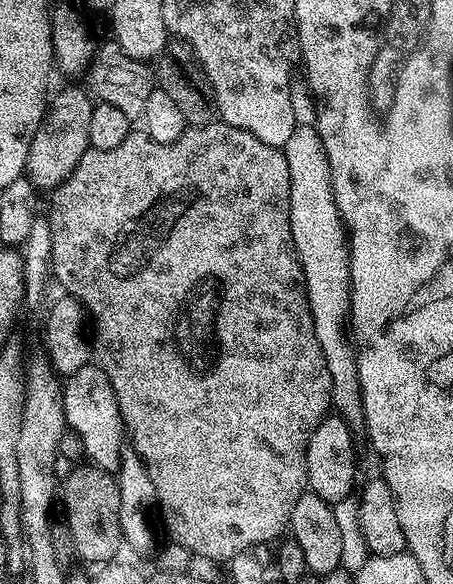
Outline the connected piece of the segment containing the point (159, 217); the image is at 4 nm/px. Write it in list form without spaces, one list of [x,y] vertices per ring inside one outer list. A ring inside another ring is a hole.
[[[211,122],[198,127],[187,126],[180,134],[180,138],[176,138],[176,142],[167,144],[156,142],[146,135],[145,131],[132,130],[128,134],[128,138],[124,138],[124,142],[120,142],[120,146],[114,147],[113,150],[87,148],[84,158],[80,158],[80,162],[76,162],[76,170],[72,170],[72,174],[68,174],[65,182],[53,189],[51,196],[54,197],[50,200],[48,227],[51,232],[50,266],[53,279],[58,279],[58,284],[62,287],[61,291],[67,296],[73,296],[88,313],[88,320],[92,325],[93,355],[96,357],[98,367],[104,370],[104,374],[108,374],[108,382],[112,382],[112,390],[116,394],[116,406],[120,410],[120,418],[125,435],[128,437],[129,447],[142,459],[148,472],[148,478],[152,478],[156,508],[162,511],[162,520],[166,523],[167,530],[170,531],[169,539],[175,544],[184,546],[195,557],[203,556],[206,560],[222,560],[222,562],[228,562],[242,552],[254,550],[257,544],[266,544],[269,540],[277,541],[287,531],[292,506],[296,506],[296,498],[300,498],[300,494],[307,491],[306,451],[308,442],[312,438],[316,426],[320,426],[320,422],[326,419],[331,411],[334,399],[332,374],[328,374],[328,362],[324,362],[320,342],[316,342],[310,303],[306,297],[306,279],[294,249],[292,226],[290,225],[290,179],[288,178],[288,162],[285,151],[268,146],[268,142],[260,142],[260,138],[256,138],[254,134],[248,134],[248,130],[240,130],[236,126],[221,122]]]

